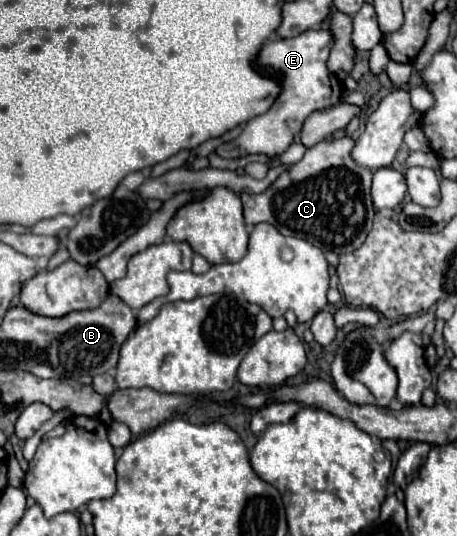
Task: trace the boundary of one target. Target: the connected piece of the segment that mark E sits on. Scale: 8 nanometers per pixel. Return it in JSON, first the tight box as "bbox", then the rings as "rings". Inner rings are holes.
{"bbox":[216,30,344,158],"rings":[[[306,30],[296,38],[266,42],[260,48],[252,66],[268,76],[278,78],[280,94],[266,114],[248,120],[240,136],[234,142],[220,144],[216,148],[216,154],[222,158],[240,158],[248,154],[278,156],[286,152],[286,148],[292,144],[296,132],[300,132],[302,122],[306,120],[308,114],[340,102],[344,84],[326,70],[326,60],[328,60],[332,42],[334,38],[328,30]]]}

